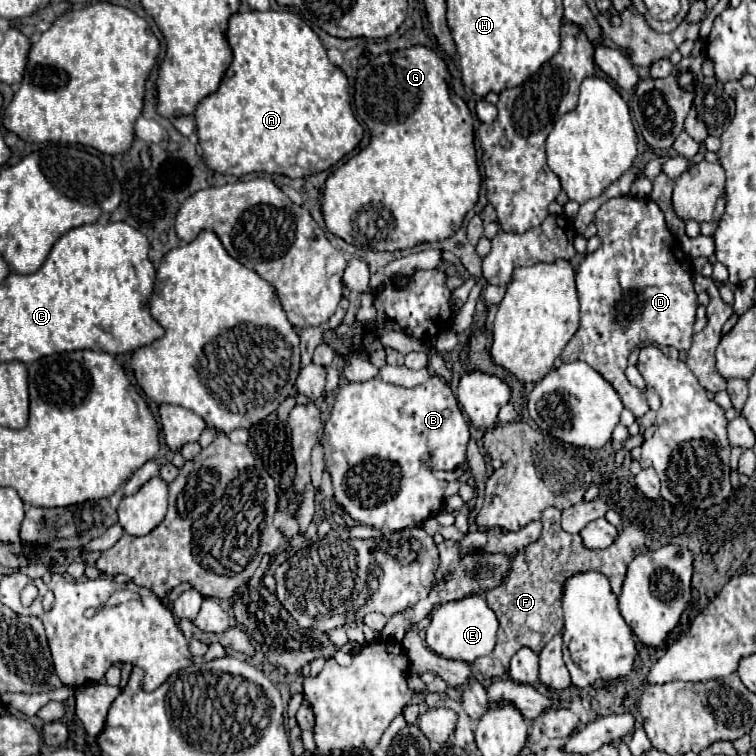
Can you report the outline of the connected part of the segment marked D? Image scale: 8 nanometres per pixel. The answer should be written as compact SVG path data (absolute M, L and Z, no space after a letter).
M633 196L611 198L605 204L601 204L593 222L597 226L601 246L593 254L587 254L575 272L577 296L581 304L581 326L565 346L561 362L563 364L571 360L587 362L607 382L611 382L611 386L619 392L625 408L629 408L635 414L635 418L641 418L649 410L649 406L645 392L633 386L625 376L629 354L635 350L635 346L643 342L651 342L657 346L673 346L679 352L691 346L695 310L697 310L691 260L671 236L663 212L659 212L659 206L651 198L633 198Z

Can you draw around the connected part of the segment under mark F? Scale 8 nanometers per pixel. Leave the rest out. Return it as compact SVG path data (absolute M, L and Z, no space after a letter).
M547 508L541 516L541 522L543 522L541 538L537 542L529 544L527 548L523 548L523 552L513 556L513 570L511 570L507 582L485 594L487 606L495 612L495 616L499 620L495 650L491 654L475 660L477 670L485 678L501 678L509 668L511 656L519 648L527 646L535 654L539 654L543 650L543 646L555 634L559 634L563 630L563 608L561 608L563 584L575 572L591 572L591 570L603 572L611 584L611 592L615 592L615 596L619 596L629 562L639 552L643 552L645 534L635 526L625 528L609 548L587 550L583 546L579 534L563 532L563 528L559 524L561 522L561 510Z

